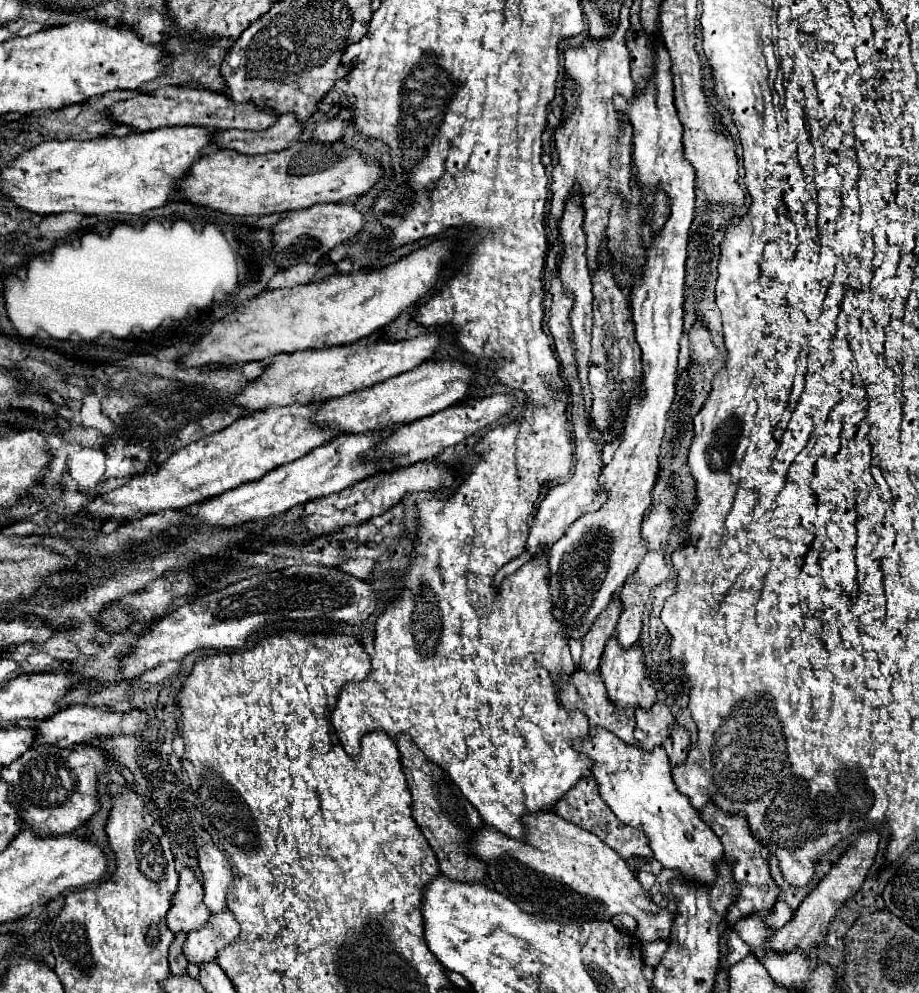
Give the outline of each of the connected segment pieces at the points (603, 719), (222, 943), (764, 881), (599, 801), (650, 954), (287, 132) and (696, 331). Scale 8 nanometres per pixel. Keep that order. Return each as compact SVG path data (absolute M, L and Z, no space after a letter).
M575 672L569 680L569 684L565 682L563 690L561 690L561 704L567 712L583 712L587 718L589 718L589 724L591 728L605 728L609 732L613 732L617 738L621 738L623 742L631 744L631 746L639 746L639 740L635 740L633 736L633 728L635 728L635 716L633 716L633 710L627 708L627 710L619 710L619 708L613 708L607 694L605 694L605 686L599 678L599 674L587 674L587 672Z
M229 910L221 914L213 914L205 928L191 932L187 936L183 946L185 956L195 966L209 964L217 958L219 950L235 944L235 940L239 938L239 932L241 928Z
M707 804L703 808L701 816L703 816L703 820L707 820L707 824L713 828L713 832L721 838L723 848L725 848L725 858L727 858L729 864L733 864L733 868L731 868L733 882L739 888L739 896L735 898L735 902L731 904L731 908L727 912L727 918L725 918L727 924L735 924L741 916L749 916L753 912L767 914L773 908L773 904L775 904L775 900L779 896L779 886L769 876L769 864L761 856L763 846L751 836L749 828L747 828L747 820L741 814L727 816L719 808L715 808L713 804Z
M587 776L587 780L581 780L575 788L571 788L557 804L555 804L555 814L559 814L561 818L597 834L607 846L611 846L615 852L619 852L625 860L631 856L639 856L639 858L651 858L653 852L647 844L647 836L635 828L627 828L625 824L619 824L619 820L613 814L611 808L607 808L607 804L603 802L603 798L599 796L599 786L595 784L595 780L591 776Z
M649 942L643 946L643 958L645 962L661 962L669 944L667 942Z
M281 114L279 120L275 122L275 126L263 130L263 132L243 132L243 130L223 130L221 134L217 134L213 138L213 142L221 148L235 148L237 152L243 154L267 154L267 152L279 152L285 150L289 144L293 144L295 140L299 140L299 134L305 132L305 122L297 120L295 114Z
M703 320L695 322L693 328L689 330L689 350L691 350L691 360L699 364L707 364L717 356L715 346L711 344L711 334L707 332Z

